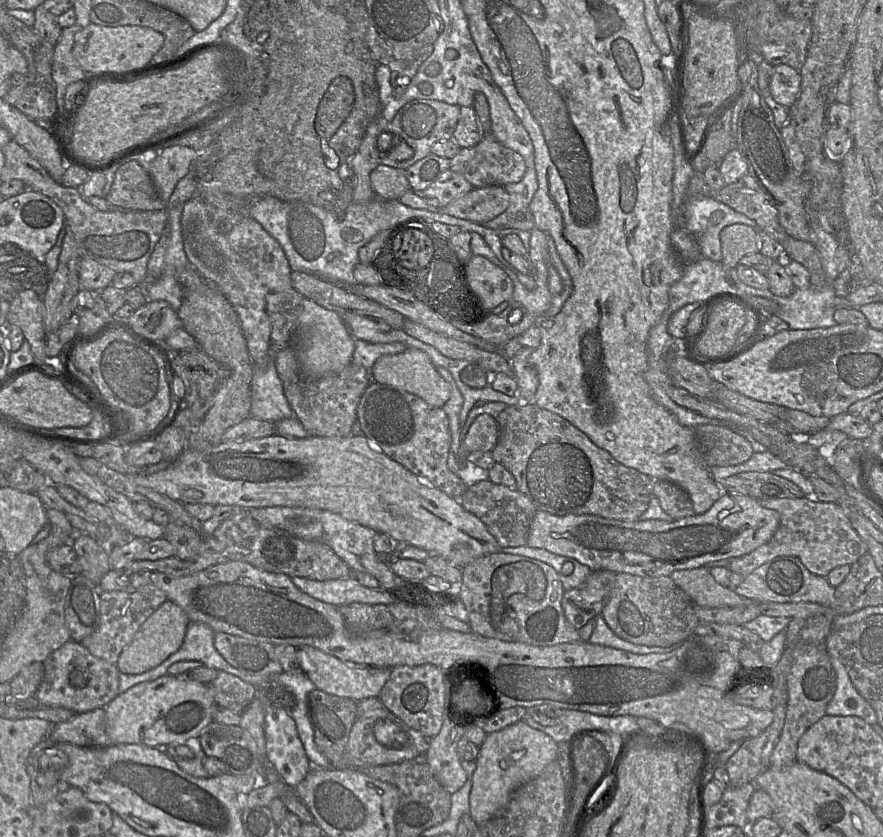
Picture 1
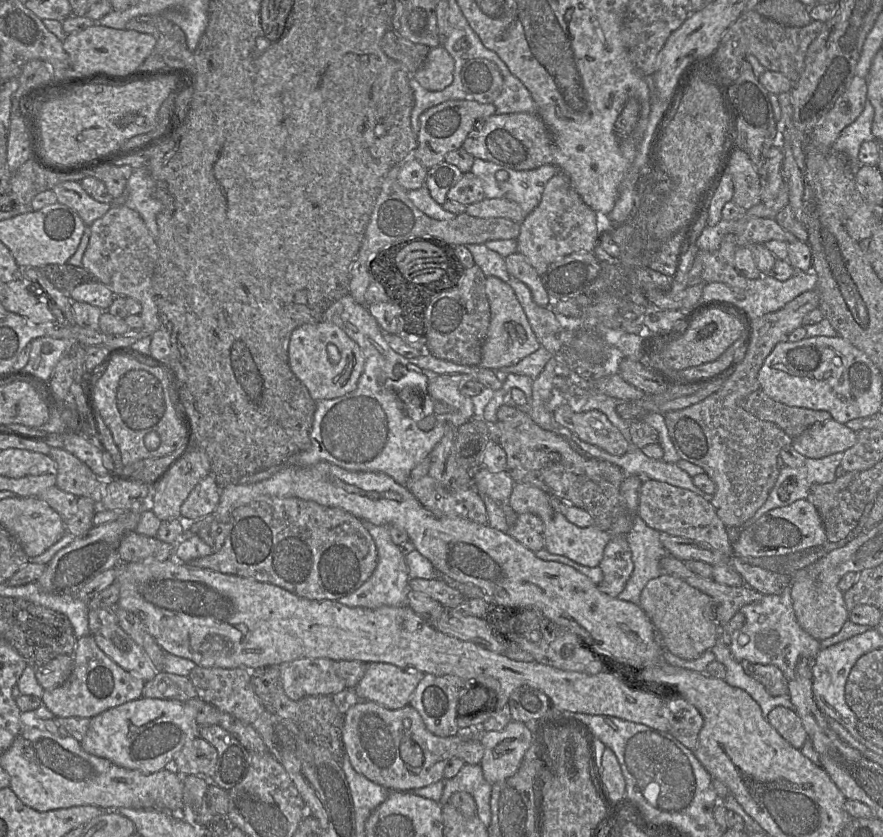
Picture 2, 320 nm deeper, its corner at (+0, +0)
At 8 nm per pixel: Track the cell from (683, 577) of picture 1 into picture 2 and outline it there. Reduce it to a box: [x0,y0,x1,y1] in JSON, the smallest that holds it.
[638,575,720,659]

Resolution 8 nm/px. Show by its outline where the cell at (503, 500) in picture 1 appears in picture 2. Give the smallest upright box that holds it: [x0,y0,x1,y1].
[507,513,545,552]

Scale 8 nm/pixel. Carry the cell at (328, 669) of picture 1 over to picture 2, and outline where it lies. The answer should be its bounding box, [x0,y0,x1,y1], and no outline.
[354,663,424,710]

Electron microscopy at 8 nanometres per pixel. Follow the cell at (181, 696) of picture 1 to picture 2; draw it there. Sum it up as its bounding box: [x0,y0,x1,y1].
[80,696,199,774]

